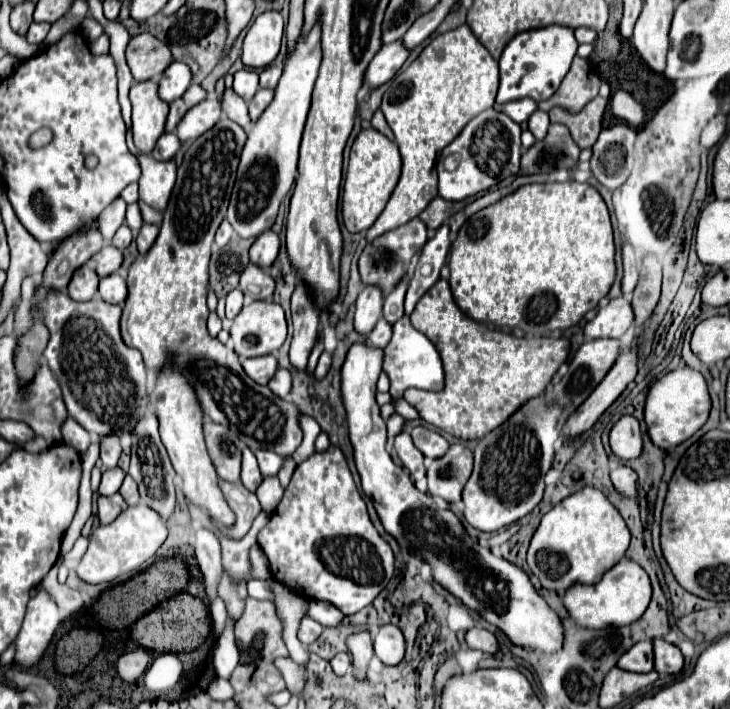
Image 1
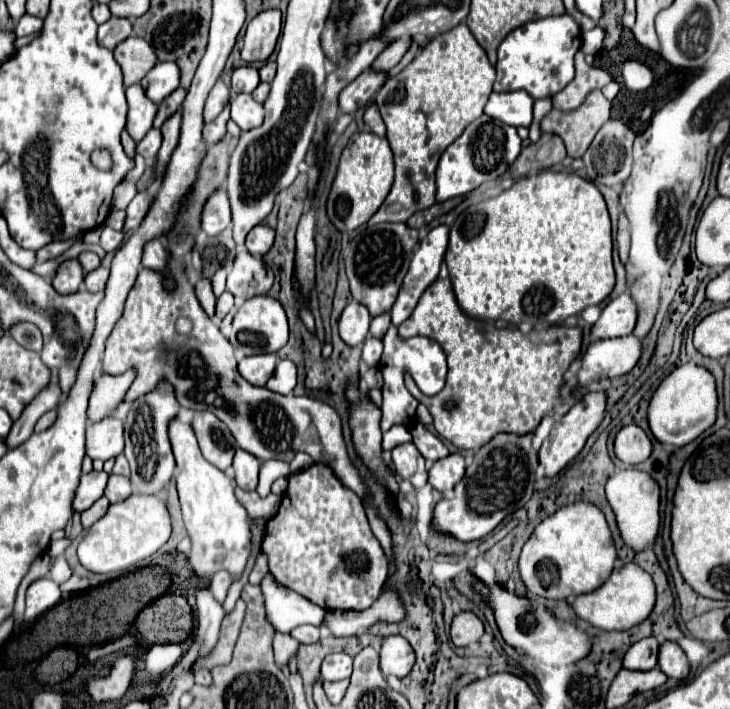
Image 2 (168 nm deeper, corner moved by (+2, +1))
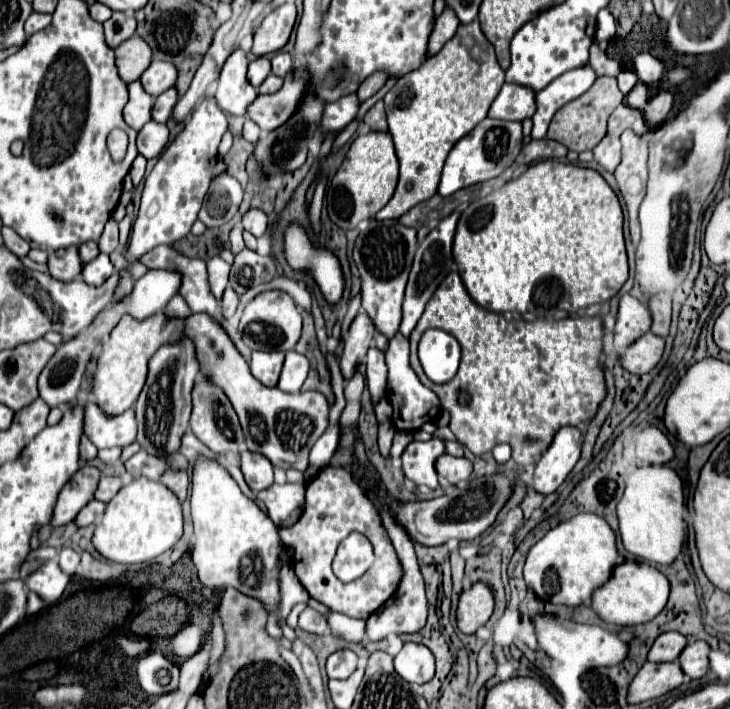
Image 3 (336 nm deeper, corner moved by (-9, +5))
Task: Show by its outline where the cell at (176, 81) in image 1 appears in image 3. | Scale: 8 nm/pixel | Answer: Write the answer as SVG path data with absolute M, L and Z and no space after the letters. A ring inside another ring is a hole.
M153 61L149 65L149 69L147 69L147 73L143 73L141 83L143 83L147 93L157 97L163 91L175 87L177 75L179 75L179 71L177 71L177 67L173 63L169 63L169 61Z

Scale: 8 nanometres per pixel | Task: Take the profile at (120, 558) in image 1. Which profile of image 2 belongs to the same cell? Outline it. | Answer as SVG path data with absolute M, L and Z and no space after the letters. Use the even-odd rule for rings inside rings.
M130 495L108 507L108 513L96 521L78 545L80 563L94 573L124 571L138 561L154 555L170 537L170 513L156 495Z

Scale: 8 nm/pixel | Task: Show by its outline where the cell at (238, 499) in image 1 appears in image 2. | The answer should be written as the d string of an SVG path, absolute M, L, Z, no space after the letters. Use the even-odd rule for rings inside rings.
M236 487L236 499L246 507L250 519L270 519L278 513L280 497L270 493L268 497L260 497L256 491L242 491Z

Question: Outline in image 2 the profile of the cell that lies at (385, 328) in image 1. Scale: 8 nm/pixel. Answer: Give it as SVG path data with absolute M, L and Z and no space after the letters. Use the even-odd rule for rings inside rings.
M368 335L366 341L364 341L364 347L362 347L362 363L364 363L364 367L378 367L380 355L382 355L382 341Z

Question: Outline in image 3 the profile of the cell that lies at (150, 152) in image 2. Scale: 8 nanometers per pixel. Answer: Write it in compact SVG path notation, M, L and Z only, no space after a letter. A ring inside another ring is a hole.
M149 121L137 135L137 149L147 159L159 157L167 143L169 143L169 129L167 125L159 125L157 121Z

